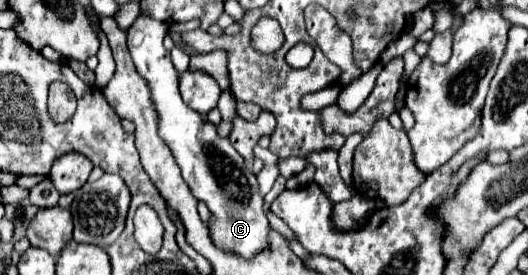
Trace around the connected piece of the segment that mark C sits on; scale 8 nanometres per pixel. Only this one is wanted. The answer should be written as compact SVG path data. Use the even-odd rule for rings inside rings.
M139 16L137 22L127 30L127 46L129 46L129 52L131 52L133 64L139 72L139 76L147 80L147 86L149 86L149 92L151 92L151 102L155 106L157 122L159 122L159 136L171 148L171 152L177 160L177 166L181 168L183 180L189 184L193 196L197 200L205 202L207 208L213 212L213 220L209 222L209 228L211 228L211 236L213 236L215 244L223 250L231 250L231 252L237 252L245 258L251 258L253 254L261 252L267 246L267 230L269 230L269 222L263 214L263 198L259 196L259 186L257 186L255 174L251 170L247 170L243 156L233 148L229 138L219 138L217 126L207 122L199 112L191 110L181 100L179 86L177 86L179 72L175 70L175 66L171 62L169 50L165 50L165 46L163 46L165 32L167 32L165 22L153 22L151 18L145 18L145 16Z

